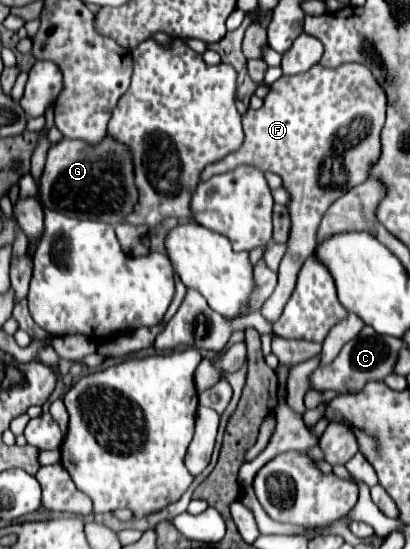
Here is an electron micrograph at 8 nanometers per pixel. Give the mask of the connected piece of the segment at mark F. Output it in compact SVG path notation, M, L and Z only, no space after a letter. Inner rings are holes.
M345 63L337 69L327 69L321 65L315 65L313 71L307 71L303 75L283 75L271 85L269 95L263 99L261 109L247 109L243 115L243 131L245 141L239 151L227 155L219 163L209 165L201 179L211 179L213 175L227 173L237 169L243 163L249 163L257 167L259 171L273 171L283 179L283 189L289 193L289 217L291 217L291 233L287 241L287 251L283 255L283 261L279 265L279 283L273 291L273 295L263 305L261 315L267 321L279 319L287 299L291 297L295 289L295 281L299 275L301 265L305 259L309 259L317 247L317 227L321 217L325 215L327 207L339 199L339 195L345 195L351 187L361 185L367 181L367 175L371 167L379 161L381 155L381 129L385 123L385 109L387 109L387 95L383 87L377 83L373 73L361 65L361 63Z

